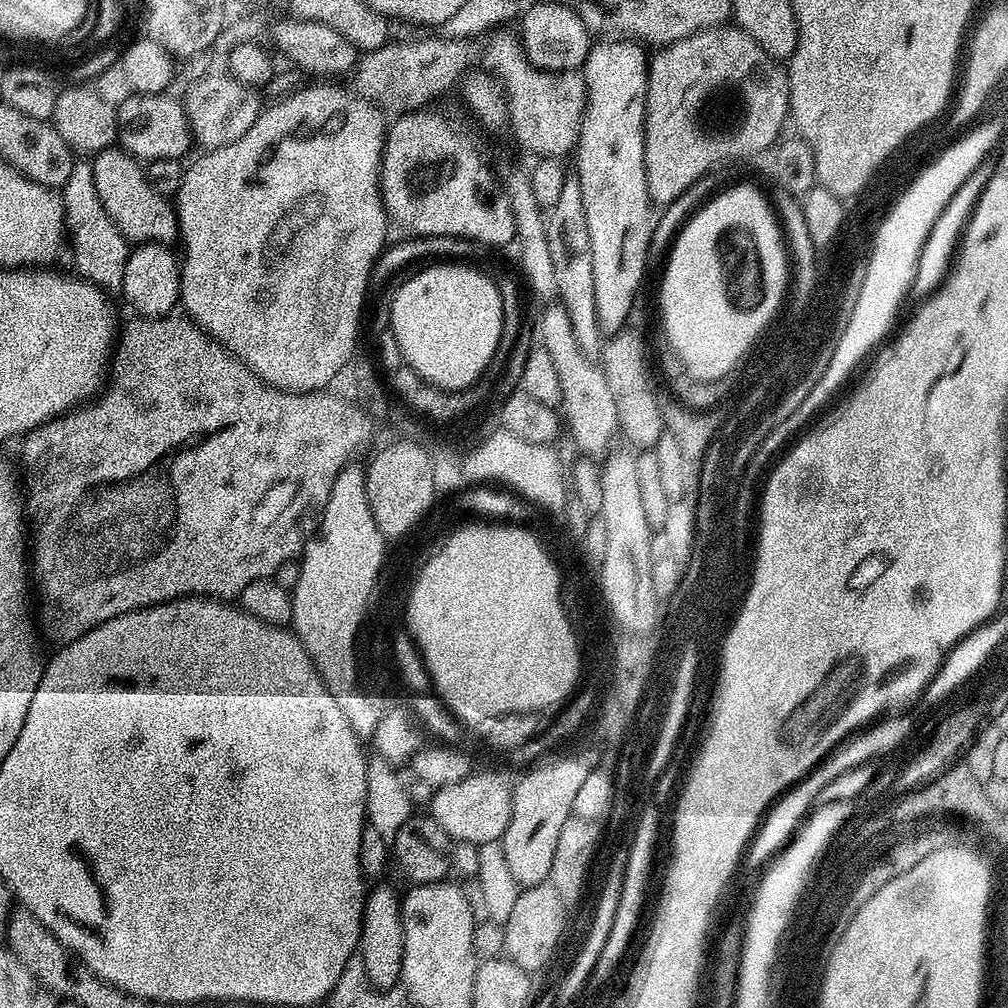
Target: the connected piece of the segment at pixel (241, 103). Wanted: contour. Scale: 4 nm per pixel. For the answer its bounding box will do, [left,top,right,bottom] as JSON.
[182,74,262,150]

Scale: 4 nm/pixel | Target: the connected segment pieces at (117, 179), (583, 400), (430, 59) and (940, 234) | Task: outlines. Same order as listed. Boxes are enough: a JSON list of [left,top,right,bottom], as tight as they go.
[[91,146,178,244],[539,302,620,458],[354,36,473,114],[911,154,997,302]]

